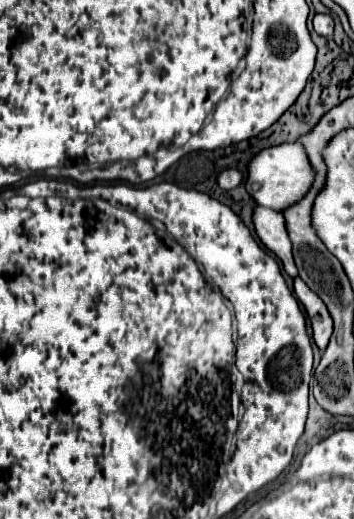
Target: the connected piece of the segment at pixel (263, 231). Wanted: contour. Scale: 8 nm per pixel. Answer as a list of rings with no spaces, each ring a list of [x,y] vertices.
[[[257,205],[253,211],[253,225],[255,225],[255,233],[261,239],[261,243],[281,259],[285,273],[289,277],[297,277],[297,267],[293,263],[291,241],[285,231],[283,215],[273,209]]]

